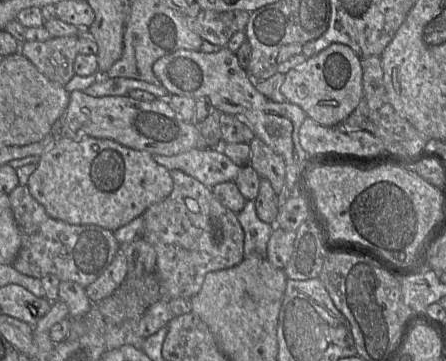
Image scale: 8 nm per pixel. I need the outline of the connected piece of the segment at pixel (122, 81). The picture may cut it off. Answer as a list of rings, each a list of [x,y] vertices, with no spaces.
[[[101,76],[100,81],[84,89],[83,92],[92,97],[104,97],[125,96],[131,90],[143,90],[160,99],[169,98],[169,93],[161,84],[155,85],[142,80],[123,77],[106,78]]]

